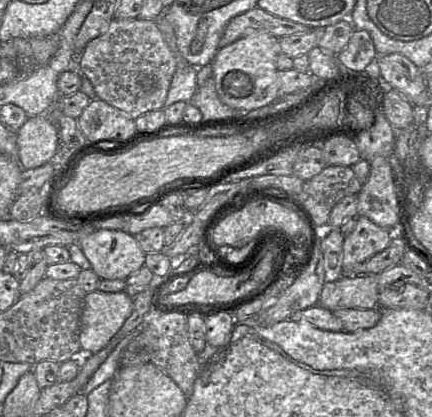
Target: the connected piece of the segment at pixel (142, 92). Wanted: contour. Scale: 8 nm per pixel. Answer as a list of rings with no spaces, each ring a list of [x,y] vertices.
[[[114,18],[106,31],[91,40],[77,57],[77,68],[89,79],[98,99],[135,120],[149,111],[164,109],[173,75],[178,68],[178,61],[154,20]]]

